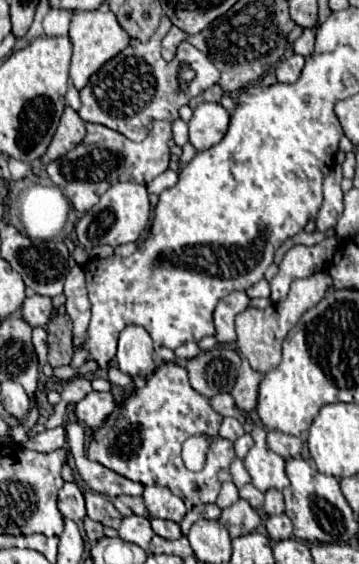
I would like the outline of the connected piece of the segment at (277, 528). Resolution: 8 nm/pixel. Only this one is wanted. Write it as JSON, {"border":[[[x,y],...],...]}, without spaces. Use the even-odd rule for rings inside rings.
{"border":[[[280,514],[280,516],[270,516],[268,522],[266,522],[266,530],[268,530],[268,536],[272,540],[286,540],[286,538],[292,538],[292,522],[286,514]]]}

